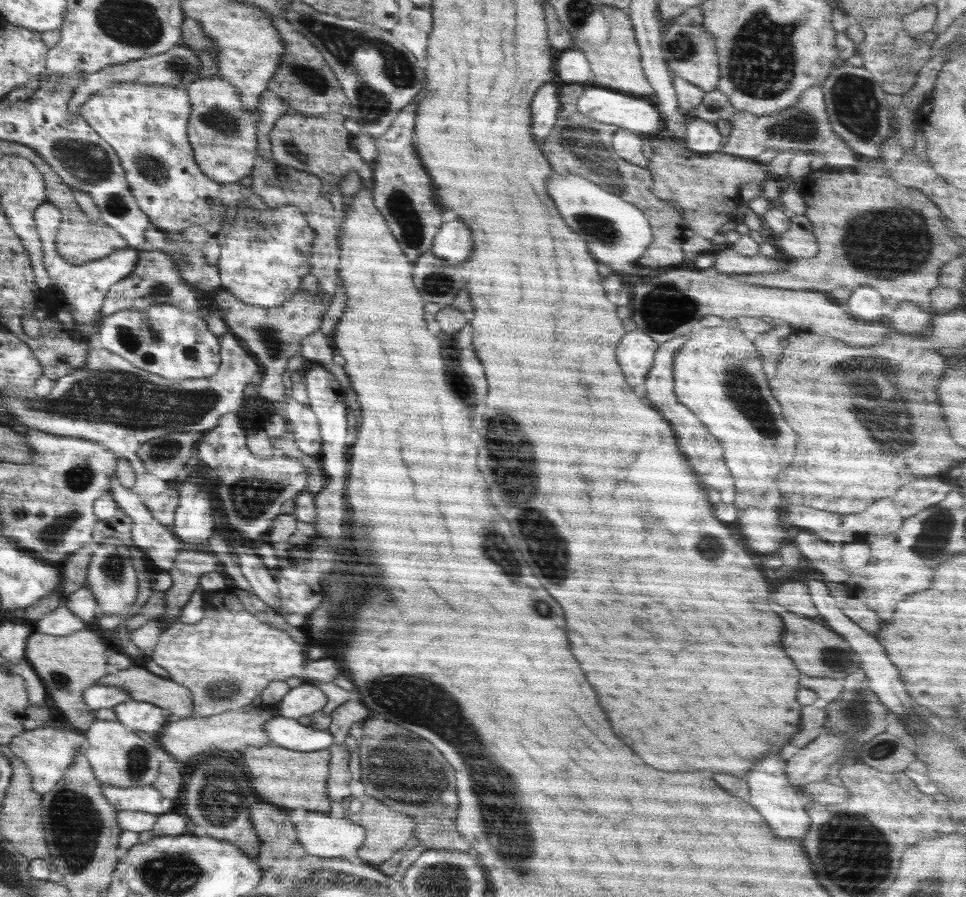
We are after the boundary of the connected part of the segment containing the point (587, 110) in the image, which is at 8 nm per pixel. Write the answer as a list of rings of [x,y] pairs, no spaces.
[[[590,86],[584,90],[577,102],[580,114],[592,120],[604,123],[605,125],[616,125],[620,129],[626,129],[634,134],[662,134],[663,123],[659,109],[655,103],[640,95],[622,94],[616,90],[606,90],[598,86]]]

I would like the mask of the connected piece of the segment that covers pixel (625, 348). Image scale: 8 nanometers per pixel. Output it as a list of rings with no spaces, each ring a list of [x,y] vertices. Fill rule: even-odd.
[[[634,330],[628,332],[616,350],[616,358],[622,366],[622,372],[626,376],[626,382],[630,386],[636,386],[646,380],[646,372],[652,368],[655,350],[659,344],[650,340],[644,332]]]

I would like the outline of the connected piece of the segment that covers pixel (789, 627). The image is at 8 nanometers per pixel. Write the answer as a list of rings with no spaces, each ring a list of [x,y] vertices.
[[[782,612],[780,618],[784,622],[784,634],[782,634],[784,652],[794,660],[800,672],[813,677],[845,679],[859,669],[858,655],[850,648],[848,642],[826,624],[818,624],[816,620],[802,618],[792,612]]]

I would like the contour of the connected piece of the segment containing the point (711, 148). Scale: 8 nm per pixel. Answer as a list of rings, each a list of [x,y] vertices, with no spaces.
[[[693,117],[687,123],[685,136],[685,146],[700,155],[718,152],[725,143],[715,123]]]

